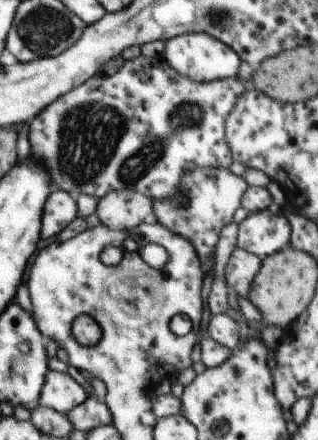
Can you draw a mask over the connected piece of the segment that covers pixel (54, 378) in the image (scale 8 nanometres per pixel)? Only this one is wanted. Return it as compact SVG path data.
M49 369L47 371L39 402L60 413L69 413L76 406L84 403L89 394L69 373Z

